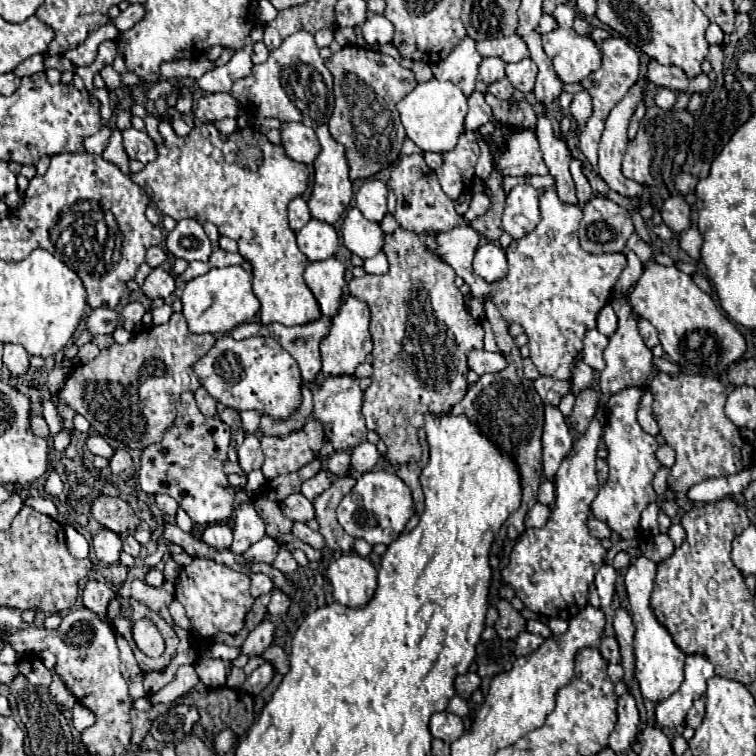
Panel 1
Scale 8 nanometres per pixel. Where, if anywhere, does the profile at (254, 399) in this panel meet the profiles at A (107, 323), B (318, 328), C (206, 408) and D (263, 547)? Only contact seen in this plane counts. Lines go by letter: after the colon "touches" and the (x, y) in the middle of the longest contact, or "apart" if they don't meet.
A: apart
B: touches (276, 342)
C: touches (210, 395)
D: apart

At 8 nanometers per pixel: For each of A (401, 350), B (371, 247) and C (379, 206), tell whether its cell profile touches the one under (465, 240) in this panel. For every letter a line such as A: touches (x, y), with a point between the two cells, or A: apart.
A: touches (442, 258)
B: apart
C: apart

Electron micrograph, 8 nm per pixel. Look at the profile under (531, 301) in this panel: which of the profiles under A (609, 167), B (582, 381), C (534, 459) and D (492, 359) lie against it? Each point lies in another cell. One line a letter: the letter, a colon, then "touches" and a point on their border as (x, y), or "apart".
A: apart
B: touches (572, 370)
C: touches (499, 311)
D: apart

